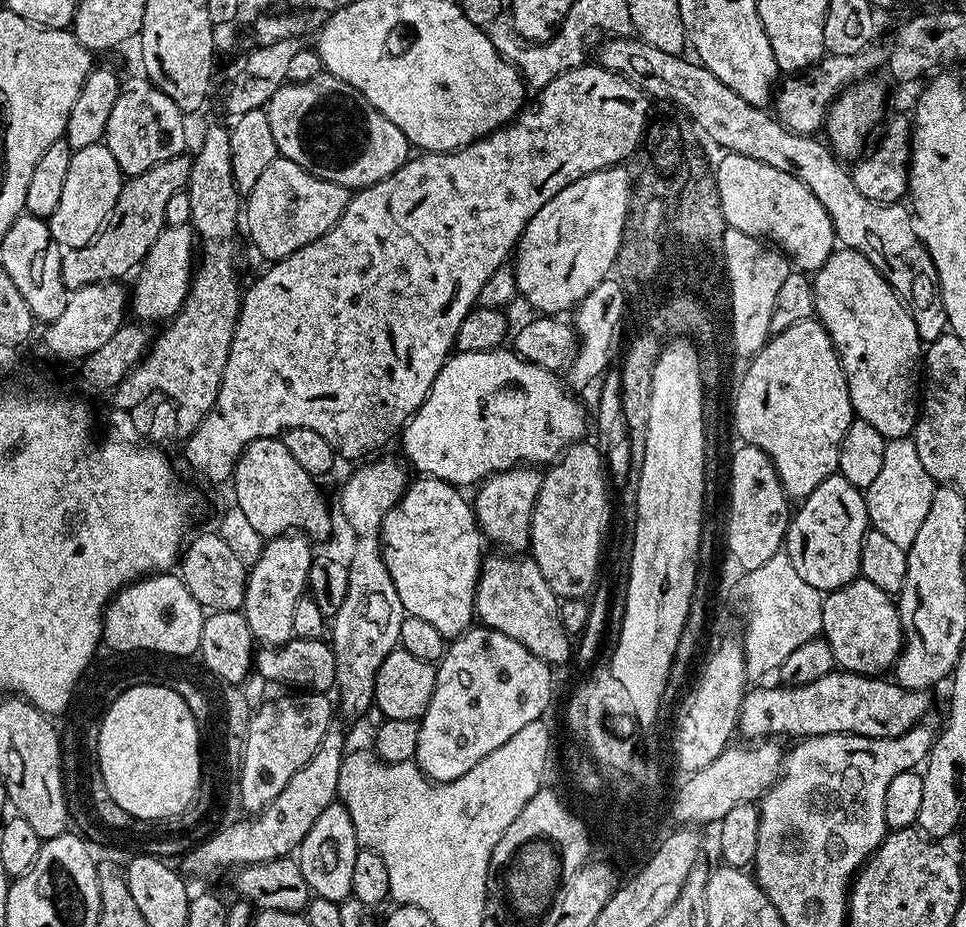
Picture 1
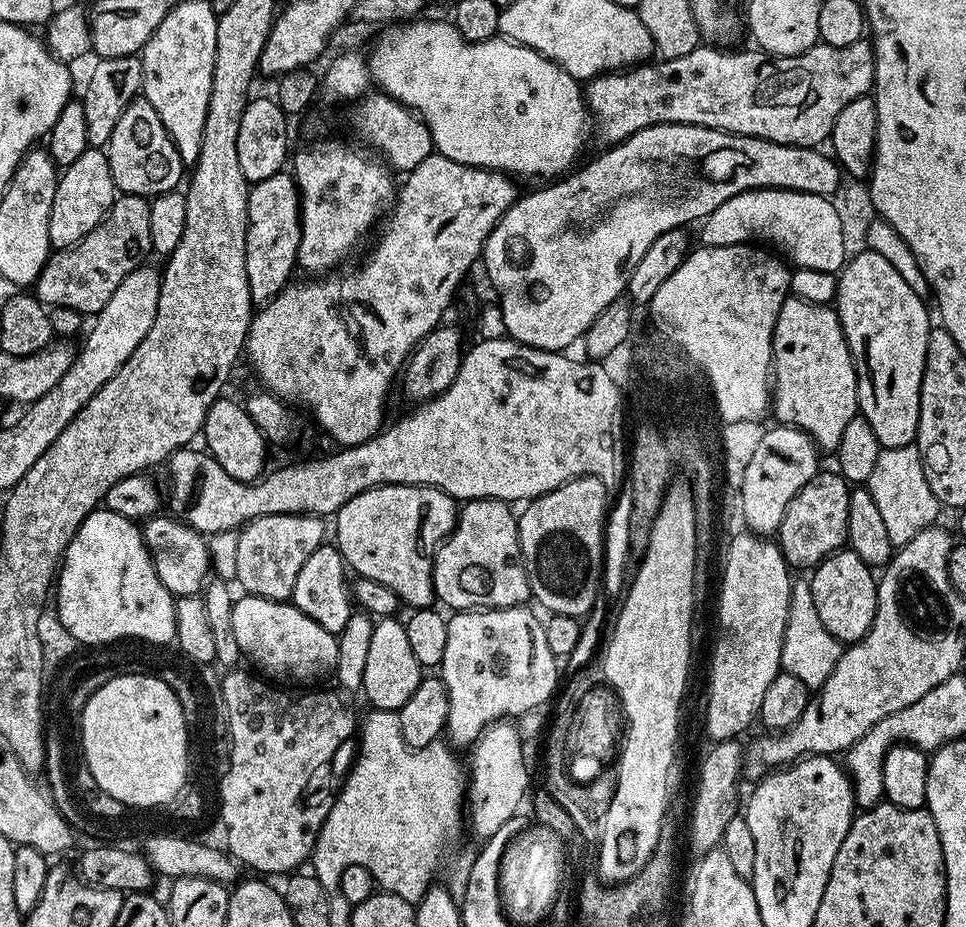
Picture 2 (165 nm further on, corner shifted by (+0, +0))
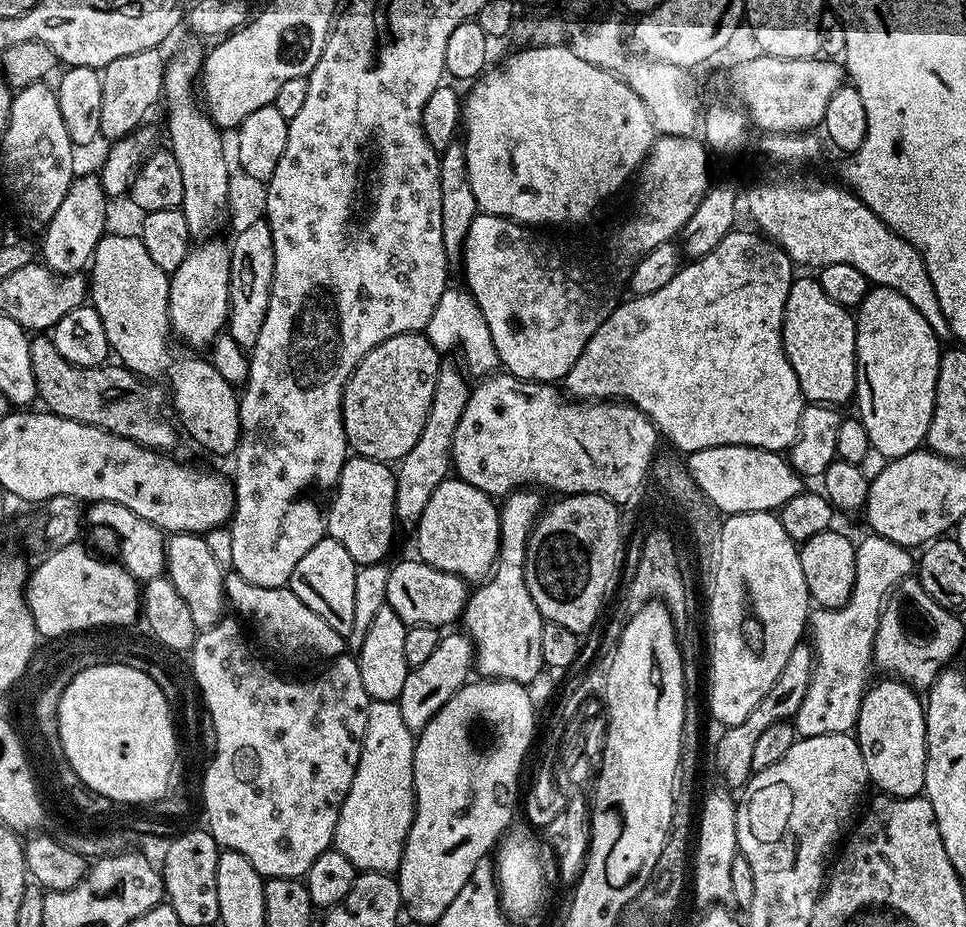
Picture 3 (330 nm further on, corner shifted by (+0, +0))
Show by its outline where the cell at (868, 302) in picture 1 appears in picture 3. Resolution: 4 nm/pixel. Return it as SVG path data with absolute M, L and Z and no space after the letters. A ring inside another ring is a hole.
M869 287L866 298L854 312L856 318L856 394L854 404L860 407L858 419L866 426L873 448L888 458L905 456L925 443L930 418L934 414L934 394L942 341L934 334L930 322L898 290Z

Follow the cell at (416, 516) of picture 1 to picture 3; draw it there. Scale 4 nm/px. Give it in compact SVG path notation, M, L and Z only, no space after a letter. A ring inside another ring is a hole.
M353 455L342 466L342 474L335 485L336 497L332 509L326 512L326 532L333 540L346 546L346 554L354 558L357 566L387 561L392 539L396 536L396 477L393 469L383 460L371 460Z

